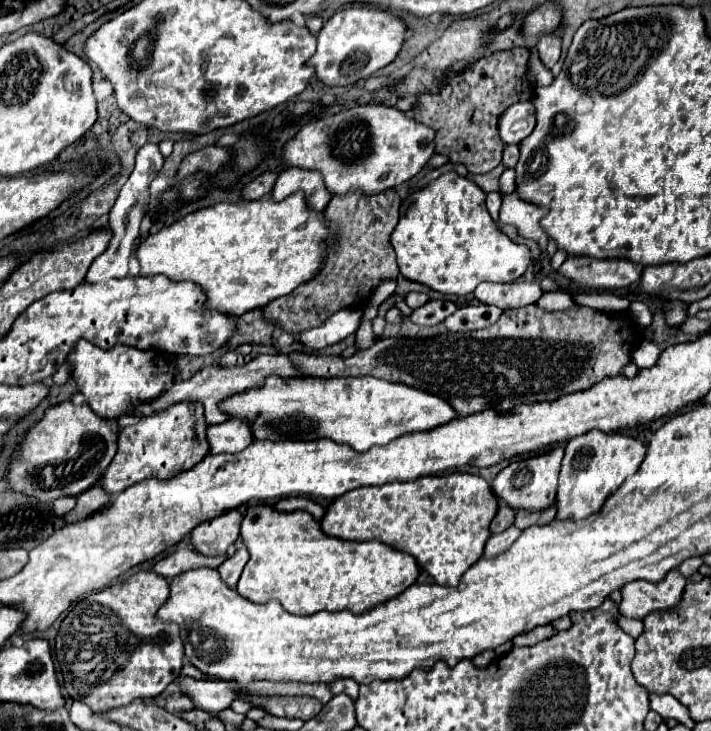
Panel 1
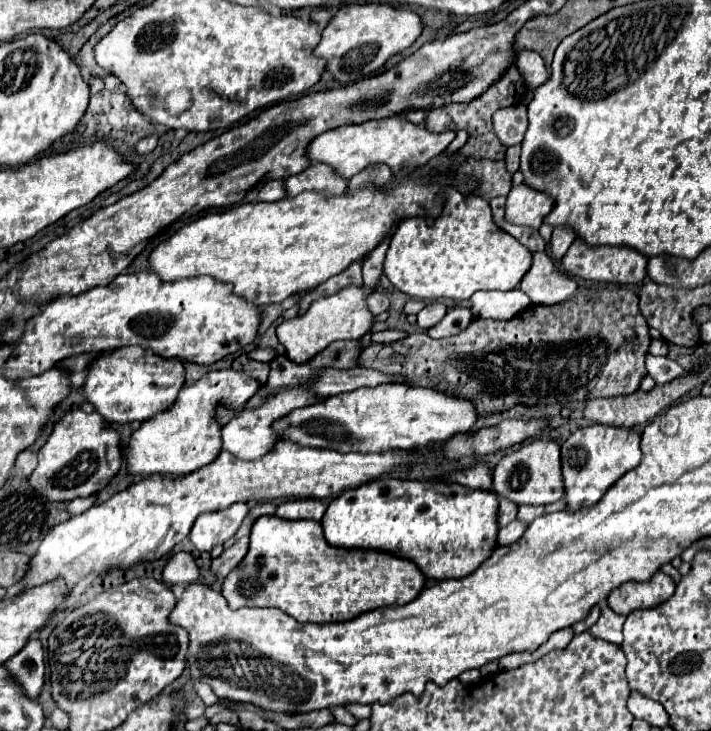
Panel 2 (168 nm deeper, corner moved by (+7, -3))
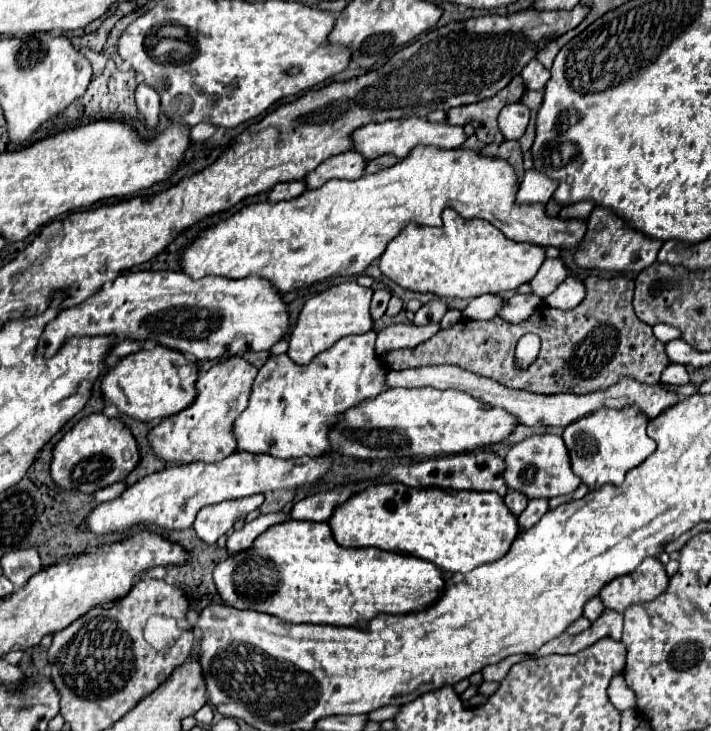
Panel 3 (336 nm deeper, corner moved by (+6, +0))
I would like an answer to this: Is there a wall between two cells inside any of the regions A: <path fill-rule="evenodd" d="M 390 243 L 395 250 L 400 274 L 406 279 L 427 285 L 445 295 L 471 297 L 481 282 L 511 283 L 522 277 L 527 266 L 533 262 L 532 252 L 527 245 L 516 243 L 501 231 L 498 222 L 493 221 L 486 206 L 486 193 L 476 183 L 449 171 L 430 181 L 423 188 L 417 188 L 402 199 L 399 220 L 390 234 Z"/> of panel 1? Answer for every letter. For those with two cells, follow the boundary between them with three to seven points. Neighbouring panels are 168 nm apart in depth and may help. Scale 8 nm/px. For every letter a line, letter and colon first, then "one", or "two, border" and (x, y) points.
A: one

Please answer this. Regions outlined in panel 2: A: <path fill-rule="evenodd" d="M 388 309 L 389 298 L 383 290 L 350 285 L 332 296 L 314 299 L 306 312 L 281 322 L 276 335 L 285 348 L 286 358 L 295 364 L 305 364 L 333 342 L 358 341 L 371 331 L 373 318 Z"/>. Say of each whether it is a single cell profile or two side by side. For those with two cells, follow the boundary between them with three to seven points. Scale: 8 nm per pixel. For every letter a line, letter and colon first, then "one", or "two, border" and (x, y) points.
A: two, border (373, 289), (366, 299), (369, 312), (373, 317)

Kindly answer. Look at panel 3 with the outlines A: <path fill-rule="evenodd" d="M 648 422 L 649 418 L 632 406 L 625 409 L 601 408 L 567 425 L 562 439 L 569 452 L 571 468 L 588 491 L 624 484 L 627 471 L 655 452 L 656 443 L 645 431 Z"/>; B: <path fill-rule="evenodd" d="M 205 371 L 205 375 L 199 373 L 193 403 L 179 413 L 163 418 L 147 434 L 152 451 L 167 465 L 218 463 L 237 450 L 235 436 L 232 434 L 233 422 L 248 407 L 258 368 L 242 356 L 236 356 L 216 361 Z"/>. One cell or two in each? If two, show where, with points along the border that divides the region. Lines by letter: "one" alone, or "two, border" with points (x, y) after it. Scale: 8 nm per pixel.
A: one
B: one

